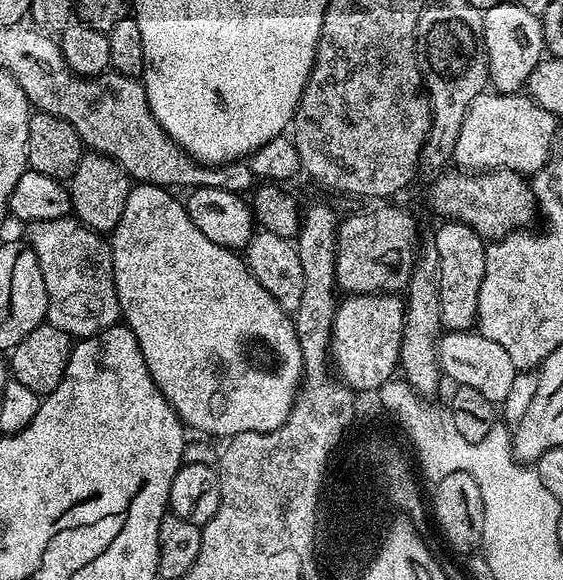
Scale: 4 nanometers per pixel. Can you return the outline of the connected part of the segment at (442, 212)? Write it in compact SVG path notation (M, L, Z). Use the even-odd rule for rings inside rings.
M506 169L468 172L443 170L433 177L426 200L436 215L443 221L455 220L480 234L483 240L493 242L502 237L529 229L534 216L539 215L534 189L525 175Z

